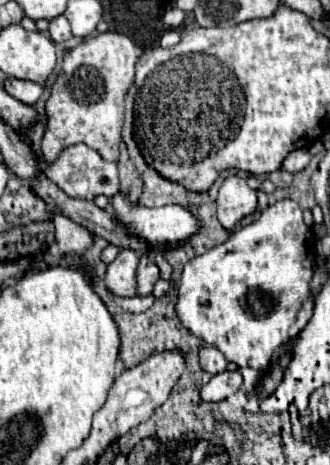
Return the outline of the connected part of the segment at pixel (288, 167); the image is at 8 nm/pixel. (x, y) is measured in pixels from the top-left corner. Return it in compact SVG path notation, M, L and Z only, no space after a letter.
M299 149L299 153L291 153L291 157L287 157L287 161L283 161L283 169L289 173L297 173L303 171L311 161L311 155L307 149Z

